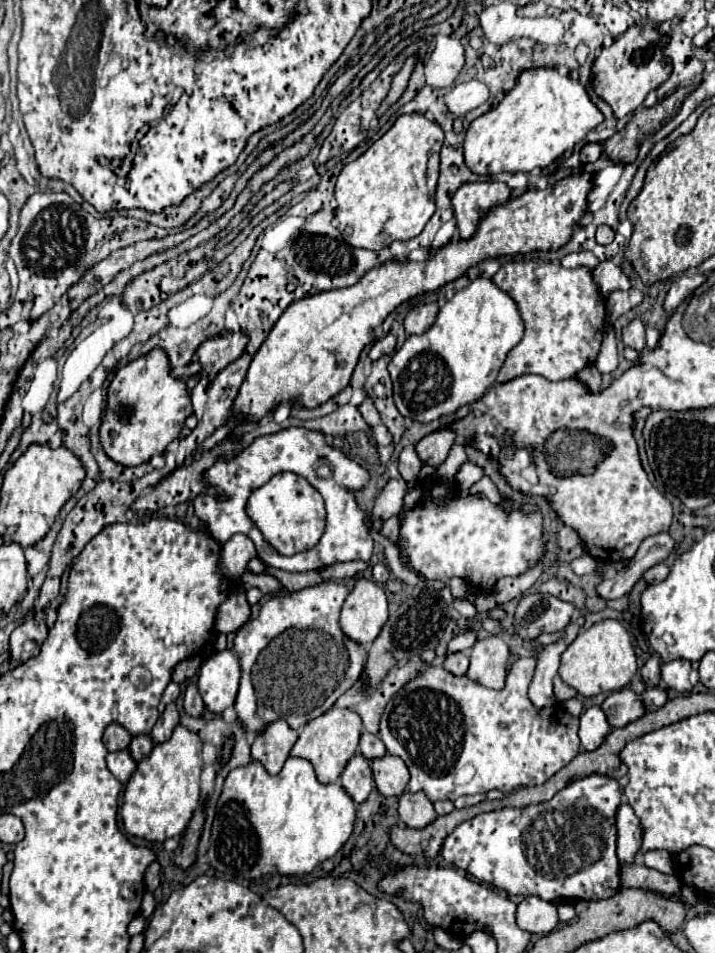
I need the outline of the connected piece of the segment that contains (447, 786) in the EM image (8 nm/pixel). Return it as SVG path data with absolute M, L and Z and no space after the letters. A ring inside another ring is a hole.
M519 657L507 673L505 687L495 691L471 681L467 675L453 675L445 667L427 665L415 679L411 679L389 699L381 715L379 737L385 743L387 753L399 755L405 761L411 773L411 793L425 791L431 801L455 801L461 795L487 793L491 789L511 793L523 785L545 783L551 775L577 757L581 751L577 737L579 717L573 717L561 705L539 709L529 701L527 687L533 677L533 667L533 657Z

